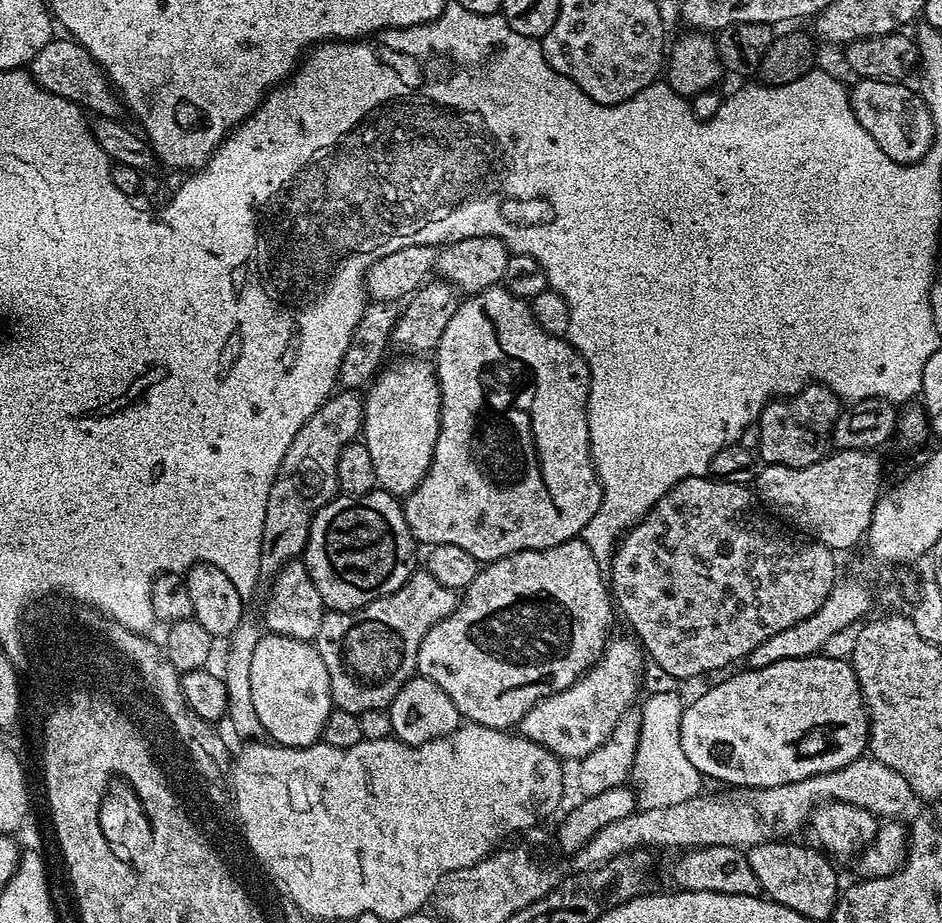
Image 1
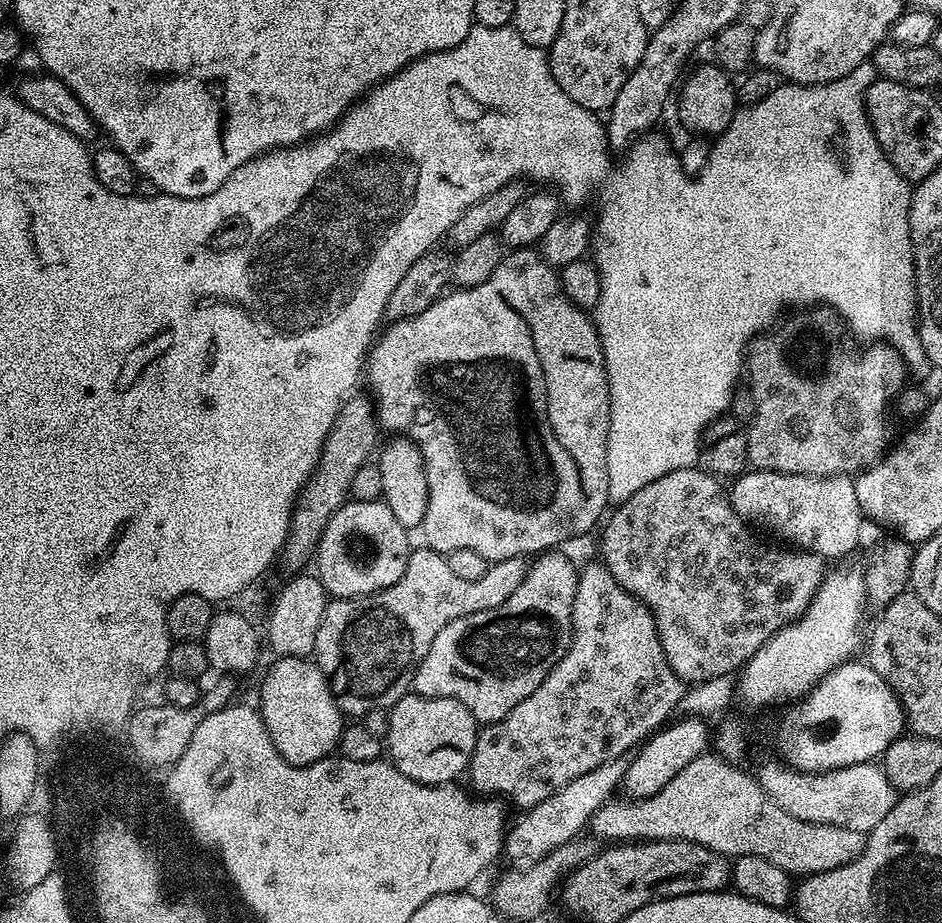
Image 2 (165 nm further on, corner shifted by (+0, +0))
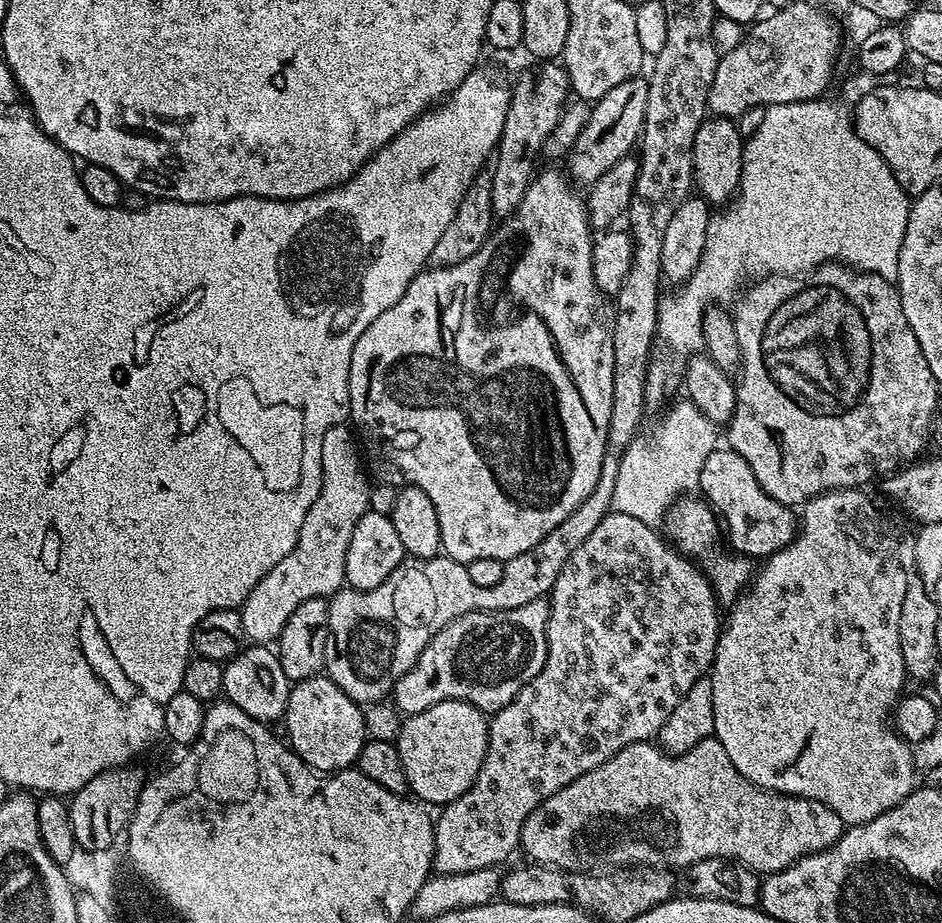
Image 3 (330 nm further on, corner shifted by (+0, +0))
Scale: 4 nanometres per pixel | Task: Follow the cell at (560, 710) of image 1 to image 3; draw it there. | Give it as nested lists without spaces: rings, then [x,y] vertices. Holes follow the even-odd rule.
[[[610,511],[602,522],[590,533],[586,542],[566,558],[566,566],[562,566],[562,574],[558,574],[558,582],[554,582],[548,600],[548,625],[546,626],[546,642],[548,653],[542,670],[505,707],[500,708],[491,717],[488,725],[488,745],[486,754],[482,758],[482,766],[478,770],[478,778],[454,802],[443,805],[439,809],[440,817],[437,815],[434,820],[432,833],[434,834],[434,858],[432,859],[433,869],[442,875],[462,874],[466,871],[482,870],[483,868],[495,868],[502,865],[504,859],[520,848],[520,835],[526,818],[546,798],[558,794],[562,786],[570,786],[574,778],[582,778],[582,774],[590,774],[602,762],[614,758],[618,750],[622,750],[631,744],[643,744],[659,737],[660,728],[674,714],[674,706],[682,702],[686,690],[694,686],[694,682],[705,679],[706,673],[712,667],[712,660],[716,656],[716,643],[720,640],[722,631],[721,605],[716,599],[716,591],[712,589],[708,577],[689,557],[676,551],[675,547],[666,543],[665,537],[653,525],[630,517],[629,514],[622,514]]]

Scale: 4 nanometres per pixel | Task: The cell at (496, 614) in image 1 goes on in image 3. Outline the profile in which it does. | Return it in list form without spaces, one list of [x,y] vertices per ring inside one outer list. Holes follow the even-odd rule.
[[[548,600],[526,602],[515,610],[501,612],[471,612],[450,622],[422,650],[418,662],[392,687],[391,703],[401,714],[421,712],[443,700],[464,700],[485,714],[495,714],[510,701],[542,670],[548,653],[546,626],[548,625]]]

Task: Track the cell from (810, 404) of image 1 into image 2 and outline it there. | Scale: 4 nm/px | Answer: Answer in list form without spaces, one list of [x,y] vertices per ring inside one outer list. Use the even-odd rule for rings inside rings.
[[[808,306],[803,310],[793,311],[789,316],[792,317],[788,321],[785,319],[779,326],[760,333],[748,345],[746,380],[753,392],[755,403],[754,418],[752,423],[747,425],[749,465],[756,470],[781,472],[782,474],[806,474],[807,476],[852,476],[853,474],[859,474],[864,469],[872,467],[873,464],[877,464],[890,447],[890,439],[888,440],[888,408],[890,412],[894,401],[906,387],[904,359],[887,342],[869,343],[867,346],[861,347],[864,349],[859,352],[855,348],[857,345],[854,343],[853,337],[846,331],[846,325],[840,319],[840,315],[827,306]]]

